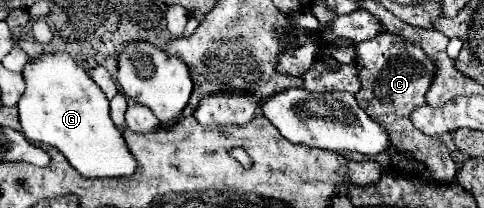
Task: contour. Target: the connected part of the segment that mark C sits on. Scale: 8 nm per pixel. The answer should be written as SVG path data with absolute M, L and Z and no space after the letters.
M382 32L380 36L374 36L372 40L364 40L356 44L356 68L360 76L360 92L356 94L358 106L382 128L386 128L390 142L408 154L414 154L418 160L426 162L428 170L434 174L436 182L450 184L456 176L456 162L450 156L450 150L446 144L438 138L426 136L410 120L410 112L416 106L424 106L424 94L432 82L434 76L434 62L410 42L402 40L400 36Z

